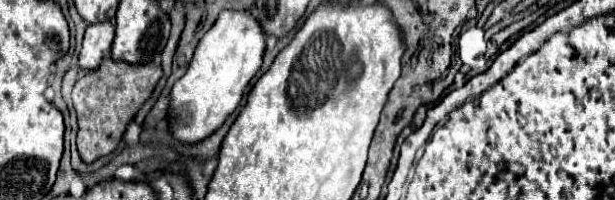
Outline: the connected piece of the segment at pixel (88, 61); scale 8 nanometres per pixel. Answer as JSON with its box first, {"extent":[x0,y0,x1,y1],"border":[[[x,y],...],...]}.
{"extent":[78,21,114,71],"border":[[[110,21],[88,25],[80,55],[78,55],[78,67],[82,71],[98,69],[98,63],[110,55],[112,39],[114,39],[114,25]]]}

